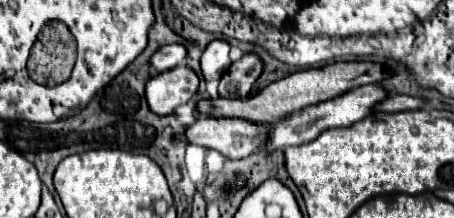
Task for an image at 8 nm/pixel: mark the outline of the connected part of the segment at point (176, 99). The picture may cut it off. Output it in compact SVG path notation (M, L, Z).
M177 66L157 76L151 76L145 86L145 98L151 112L167 116L177 106L185 104L199 88L199 78L189 66Z

